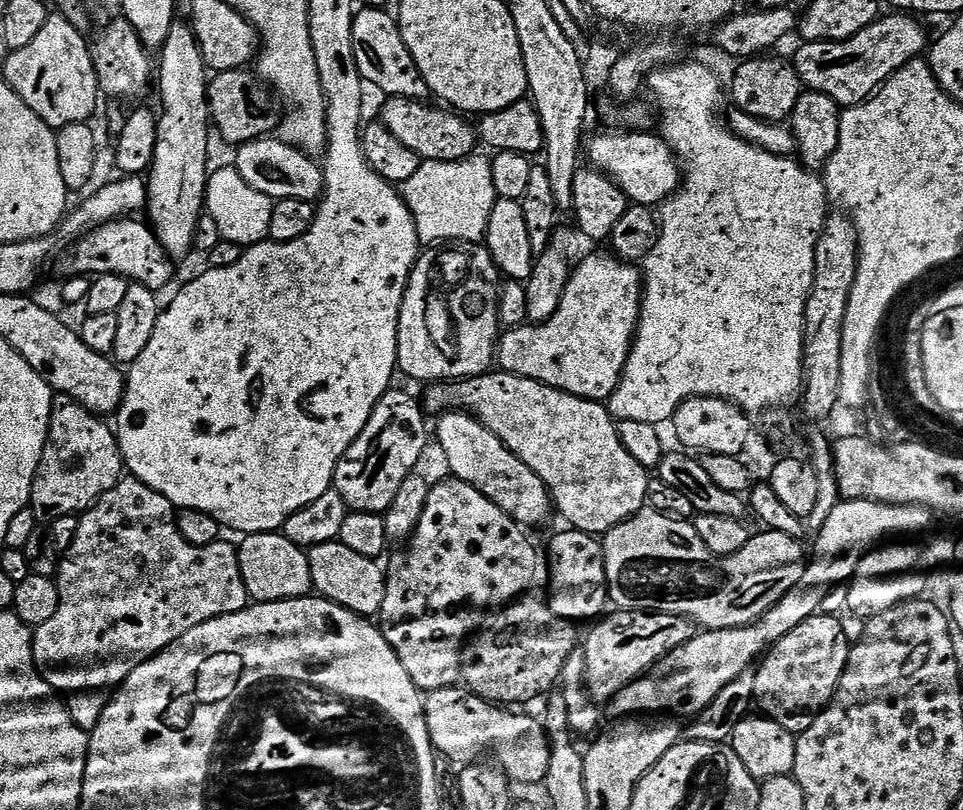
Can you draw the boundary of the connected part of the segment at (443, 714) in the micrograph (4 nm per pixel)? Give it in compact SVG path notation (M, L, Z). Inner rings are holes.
M460 686L427 693L424 701L427 729L430 731L433 749L439 755L447 757L455 765L468 766L479 761L483 757L482 754L492 749L497 760L495 760L495 763L508 777L509 781L520 784L536 784L538 786L543 783L546 772L549 770L552 751L548 742L548 733L537 717L534 719L526 714L516 712L519 711L497 706Z

